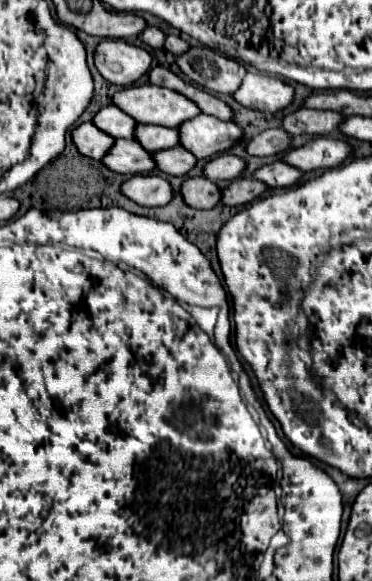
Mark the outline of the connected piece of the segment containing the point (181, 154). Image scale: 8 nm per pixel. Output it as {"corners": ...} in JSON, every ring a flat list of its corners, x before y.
{"corners":[[180,146,152,152,152,160,156,164,156,170,170,176,186,176,186,172,196,164,196,158]]}

